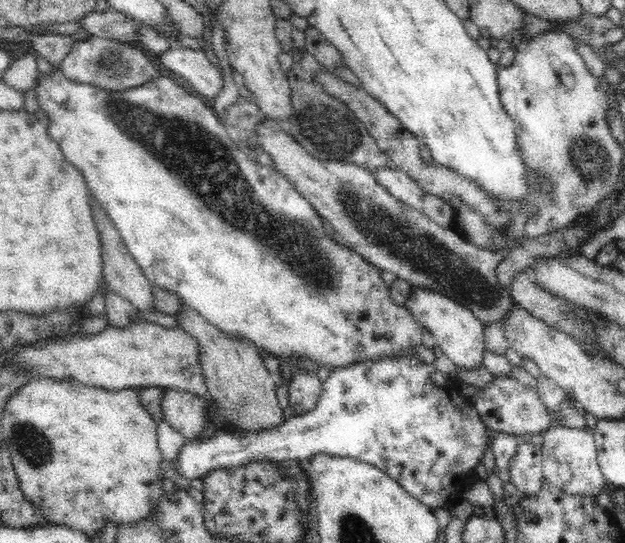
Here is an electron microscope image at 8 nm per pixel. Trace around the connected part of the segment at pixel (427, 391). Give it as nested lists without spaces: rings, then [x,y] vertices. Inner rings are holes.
[[[383,357],[332,371],[322,383],[317,405],[307,413],[283,421],[282,426],[245,435],[236,435],[227,428],[217,430],[217,435],[205,443],[187,441],[173,464],[178,473],[192,480],[205,477],[213,469],[235,469],[249,465],[251,461],[308,461],[319,454],[349,457],[382,470],[399,483],[407,494],[432,510],[452,508],[463,498],[463,491],[475,479],[475,469],[483,461],[485,449],[491,449],[491,439],[481,418],[473,407],[473,401],[469,403],[467,398],[463,398],[458,386],[450,378],[443,377],[434,364],[425,363],[417,357]]]

